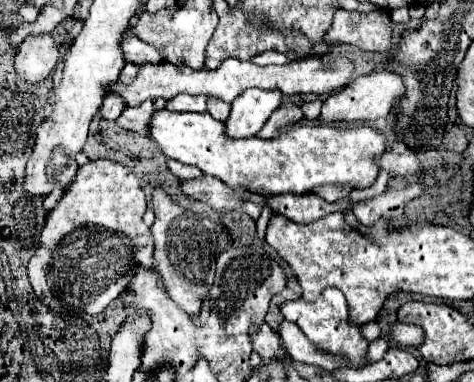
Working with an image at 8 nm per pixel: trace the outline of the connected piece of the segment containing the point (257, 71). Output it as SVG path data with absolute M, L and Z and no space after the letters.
M226 59L218 69L208 71L200 69L194 71L190 67L178 67L172 63L158 63L158 65L142 65L138 75L132 79L132 83L122 83L120 79L106 87L108 95L122 97L126 107L136 107L144 103L146 99L172 99L178 93L190 93L190 95L214 95L228 103L232 103L238 95L242 95L246 89L278 89L284 95L300 95L300 93L330 93L338 91L344 85L348 85L348 79L354 71L354 65L346 59L336 59L330 65L322 65L320 59L304 59L304 61L292 61L286 65L268 65L260 67L250 61L238 61L238 59Z

